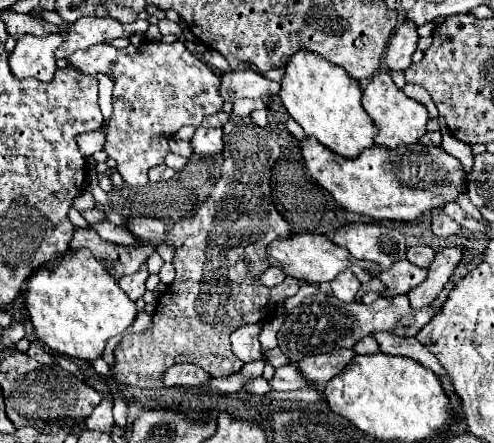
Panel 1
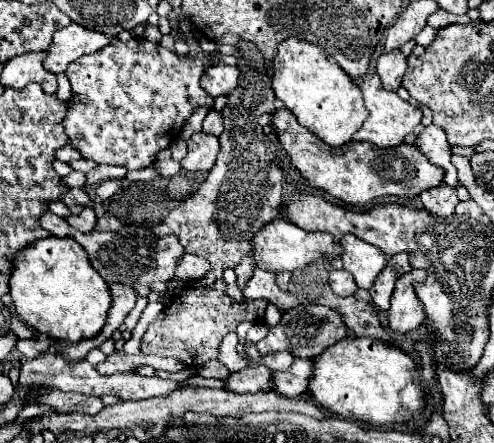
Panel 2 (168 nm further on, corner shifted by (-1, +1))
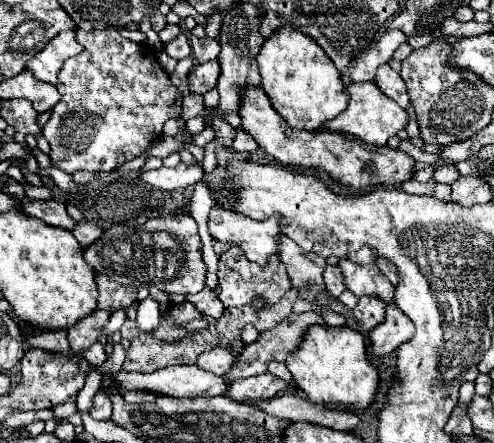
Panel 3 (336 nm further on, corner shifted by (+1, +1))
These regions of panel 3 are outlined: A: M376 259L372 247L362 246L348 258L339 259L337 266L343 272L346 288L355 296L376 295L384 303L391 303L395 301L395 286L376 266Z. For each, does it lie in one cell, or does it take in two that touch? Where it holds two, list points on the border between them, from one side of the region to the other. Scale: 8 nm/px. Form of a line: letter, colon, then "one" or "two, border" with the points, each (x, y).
A: one

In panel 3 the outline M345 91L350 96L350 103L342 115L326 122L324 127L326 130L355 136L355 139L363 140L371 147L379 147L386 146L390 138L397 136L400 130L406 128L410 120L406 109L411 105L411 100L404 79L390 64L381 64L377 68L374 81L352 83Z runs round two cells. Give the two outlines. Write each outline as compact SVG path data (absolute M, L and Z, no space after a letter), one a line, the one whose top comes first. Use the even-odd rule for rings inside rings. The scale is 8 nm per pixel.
M381 64L377 68L377 74L374 82L378 88L381 88L384 95L397 102L400 107L407 109L411 105L411 100L408 97L404 79L400 73L392 69L390 64Z
M374 81L352 83L346 87L345 91L350 96L350 103L342 115L326 122L324 127L326 130L355 136L355 139L363 140L371 147L379 147L386 146L390 138L397 136L400 130L406 128L410 120L407 110L386 97Z

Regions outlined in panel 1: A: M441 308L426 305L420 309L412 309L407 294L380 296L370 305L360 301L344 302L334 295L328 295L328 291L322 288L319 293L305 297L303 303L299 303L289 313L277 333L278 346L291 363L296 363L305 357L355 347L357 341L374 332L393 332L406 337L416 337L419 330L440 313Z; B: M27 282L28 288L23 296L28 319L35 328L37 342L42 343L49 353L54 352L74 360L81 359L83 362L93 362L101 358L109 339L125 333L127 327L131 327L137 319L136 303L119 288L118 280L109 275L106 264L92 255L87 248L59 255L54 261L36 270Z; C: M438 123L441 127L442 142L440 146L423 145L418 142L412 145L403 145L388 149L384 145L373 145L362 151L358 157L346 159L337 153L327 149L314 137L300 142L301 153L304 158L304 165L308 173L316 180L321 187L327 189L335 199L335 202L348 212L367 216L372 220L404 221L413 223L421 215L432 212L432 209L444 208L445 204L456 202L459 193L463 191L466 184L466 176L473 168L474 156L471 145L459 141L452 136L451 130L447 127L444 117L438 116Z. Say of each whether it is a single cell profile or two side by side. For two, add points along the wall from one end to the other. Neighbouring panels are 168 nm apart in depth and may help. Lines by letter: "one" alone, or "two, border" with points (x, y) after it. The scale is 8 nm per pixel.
A: one
B: one
C: two, border (439, 146), (442, 146), (449, 152), (462, 165), (467, 174)

